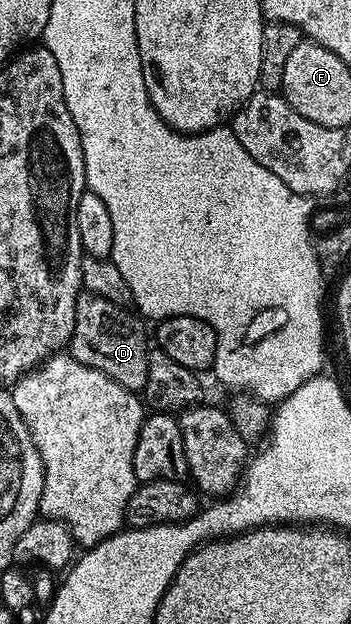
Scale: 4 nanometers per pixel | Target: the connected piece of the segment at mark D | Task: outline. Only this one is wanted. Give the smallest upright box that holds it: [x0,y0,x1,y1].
[70,291,150,392]

